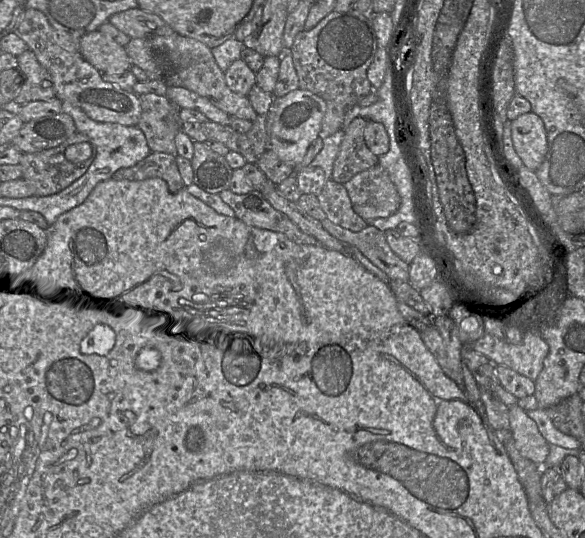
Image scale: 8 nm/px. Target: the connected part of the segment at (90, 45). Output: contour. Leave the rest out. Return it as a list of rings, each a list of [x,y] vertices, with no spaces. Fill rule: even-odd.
[[[98,29],[80,39],[79,54],[102,74],[120,74],[132,66],[125,47]]]

